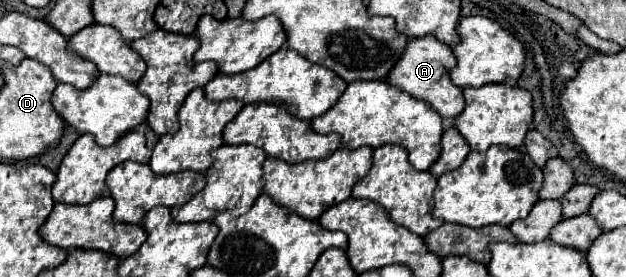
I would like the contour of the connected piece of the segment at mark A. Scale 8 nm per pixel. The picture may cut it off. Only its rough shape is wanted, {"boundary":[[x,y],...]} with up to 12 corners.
{"boundary":[[432,36],[408,40],[384,82],[442,118],[464,110],[446,74],[456,58]]}

